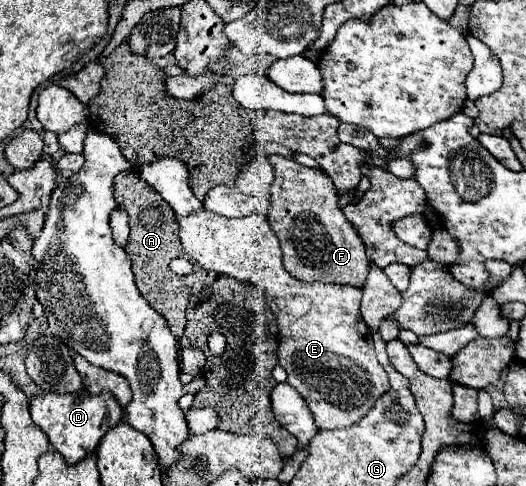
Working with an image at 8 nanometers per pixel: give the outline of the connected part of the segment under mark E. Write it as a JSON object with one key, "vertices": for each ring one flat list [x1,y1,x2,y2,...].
{"vertices":[[202,210,188,218,180,218,180,240,190,260,200,264,202,268,212,270,216,274,232,276,240,282,252,282,262,288,264,302,268,304,278,322,278,364,286,370,288,384,292,384,306,400,318,430,354,426,374,406,374,402,388,392,388,374,378,364,374,354,372,332,360,318,362,290,356,286,340,284,308,284,292,278,292,274,284,270,280,242,278,236,272,232,266,214,258,212,244,218,224,218,210,210]]}

